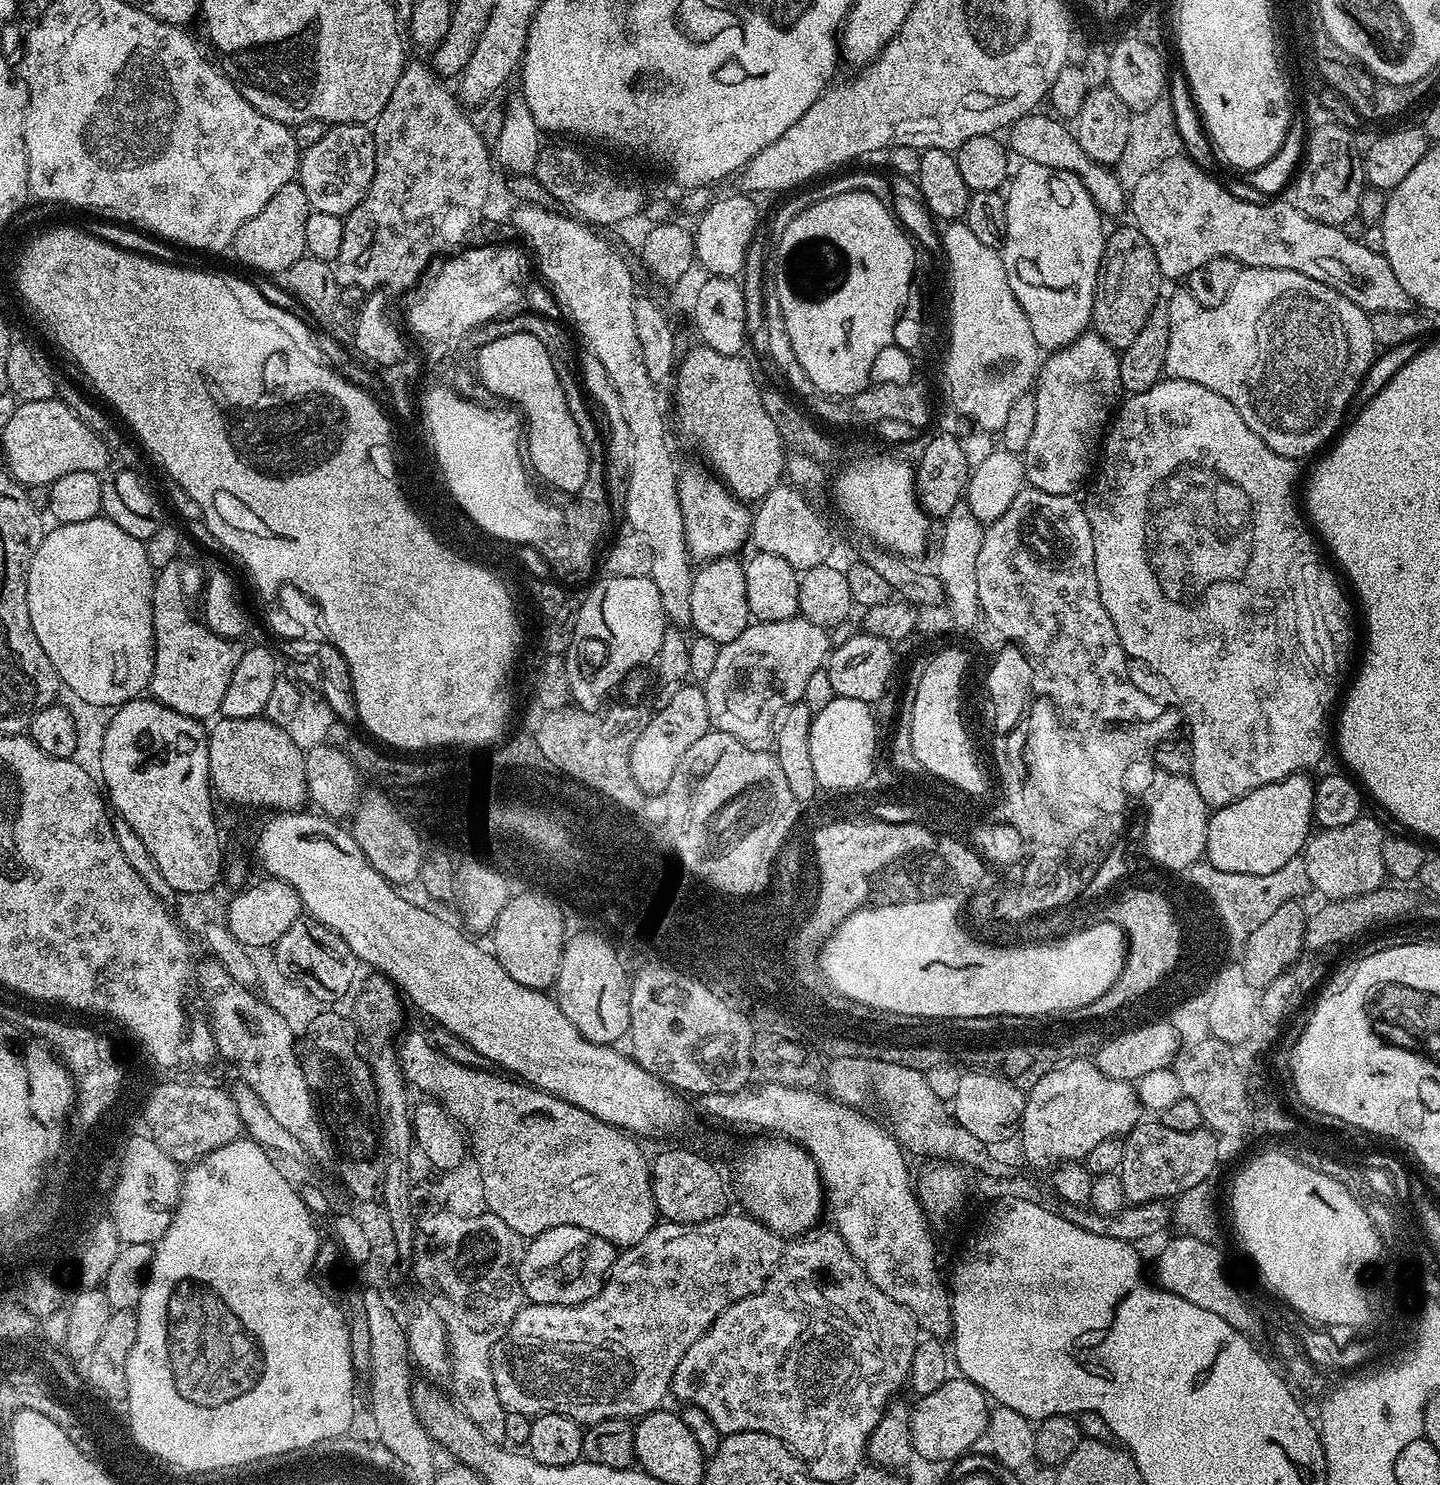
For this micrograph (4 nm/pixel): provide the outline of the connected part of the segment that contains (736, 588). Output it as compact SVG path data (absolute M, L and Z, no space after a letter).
M724 556L720 560L701 563L695 569L690 590L691 627L701 636L710 638L719 646L732 642L749 626L746 602L746 574L739 559Z

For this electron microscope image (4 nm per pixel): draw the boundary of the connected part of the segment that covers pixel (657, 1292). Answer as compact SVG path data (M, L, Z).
M725 1214L697 1224L669 1224L667 1222L657 1223L655 1228L642 1238L642 1242L632 1244L623 1249L617 1255L612 1273L608 1276L604 1288L594 1298L590 1298L581 1304L570 1306L558 1306L557 1304L533 1304L525 1303L520 1313L510 1322L508 1333L492 1348L492 1369L494 1370L494 1390L498 1390L498 1398L502 1402L504 1411L507 1413L517 1412L526 1414L530 1418L542 1414L562 1414L566 1418L575 1420L581 1426L597 1424L603 1420L618 1420L621 1418L639 1418L648 1412L655 1412L661 1407L664 1399L669 1399L674 1370L678 1362L682 1362L682 1354L706 1334L706 1330L731 1304L742 1298L752 1296L764 1288L765 1282L776 1268L780 1255L785 1250L786 1244L779 1232L772 1232L761 1224L759 1220L752 1219L747 1214L732 1216Z

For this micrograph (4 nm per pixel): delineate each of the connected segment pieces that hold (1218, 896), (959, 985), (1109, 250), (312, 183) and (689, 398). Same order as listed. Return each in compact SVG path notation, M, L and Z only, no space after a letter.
M1297 858L1286 862L1282 870L1274 870L1274 874L1230 874L1226 870L1215 871L1207 862L1197 862L1190 869L1192 880L1205 892L1207 903L1218 907L1224 916L1228 932L1233 941L1240 941L1252 930L1262 926L1278 906L1291 900L1299 901L1304 891L1309 891L1308 875L1303 859Z
M953 899L937 900L936 903L912 904L907 907L883 908L878 912L861 912L853 916L844 924L844 928L838 926L836 931L824 941L822 950L822 966L831 976L833 983L842 992L855 996L858 1000L867 1001L868 1004L880 1005L882 1008L895 1009L896 1012L912 1014L922 1018L982 1018L983 1016L1049 1016L1055 1012L1069 1012L1078 1010L1094 1002L1096 998L1106 994L1110 986L1118 978L1119 972L1124 966L1126 939L1114 927L1098 927L1086 932L1083 936L1072 937L1068 943L1056 944L1056 947L1025 948L1019 951L993 951L992 948L977 947L977 944L969 943L953 923L957 903Z
M1135 226L1116 228L1107 233L1104 241L1104 262L1100 270L1100 283L1092 307L1094 330L1111 348L1123 350L1138 338L1146 318L1161 303L1160 283L1162 277L1154 246Z
M331 125L321 141L301 153L297 179L306 194L309 207L324 214L345 217L365 197L376 169L376 147L367 125Z
M697 344L685 357L683 355L674 374L676 424L681 434L708 459L707 467L724 481L734 496L745 502L759 502L785 475L786 445L774 422L770 422L766 406L762 406L761 385L756 385L756 376L744 359L743 355L718 354L703 344Z

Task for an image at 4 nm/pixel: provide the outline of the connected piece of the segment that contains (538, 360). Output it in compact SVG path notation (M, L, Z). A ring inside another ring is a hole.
M508 334L495 339L494 342L486 342L478 349L475 356L474 371L485 390L490 392L493 397L501 396L504 399L501 401L507 402L517 409L520 407L524 411L525 418L528 419L526 460L531 471L537 477L540 475L550 487L557 488L560 492L580 493L588 477L590 460L582 453L580 440L575 437L573 419L577 413L572 412L566 404L562 383L559 382L558 375L554 372L554 362L550 358L550 354L546 354L546 346L542 346L542 342L538 338L534 338L534 334Z

